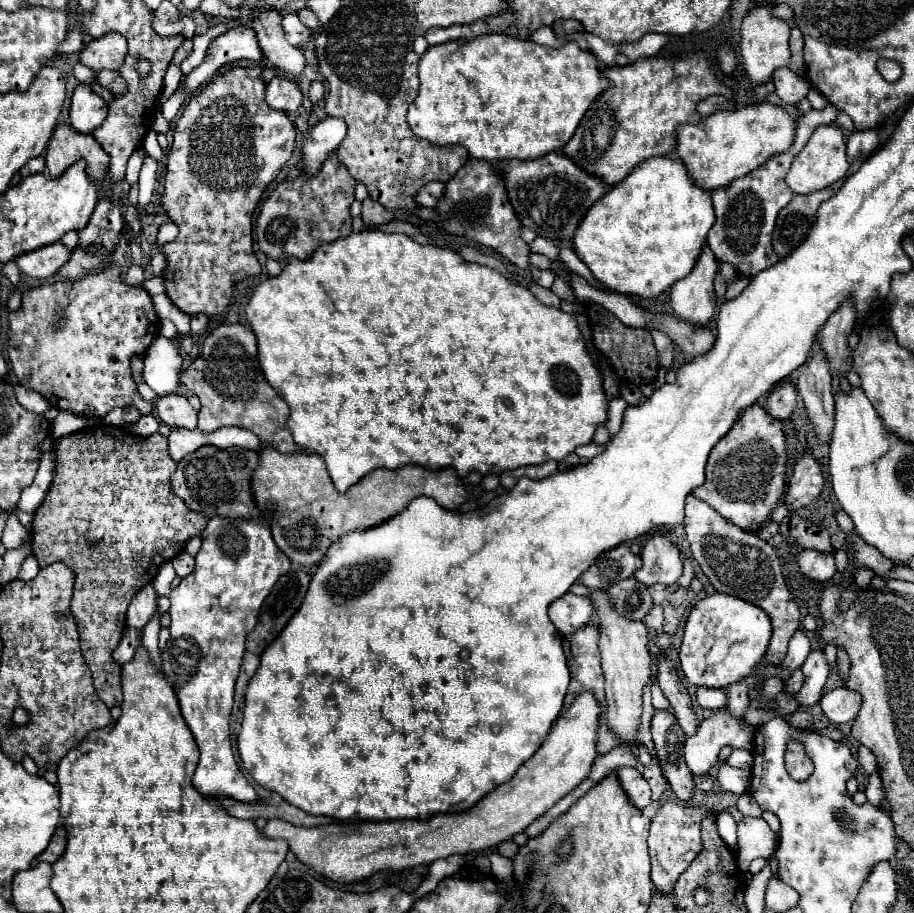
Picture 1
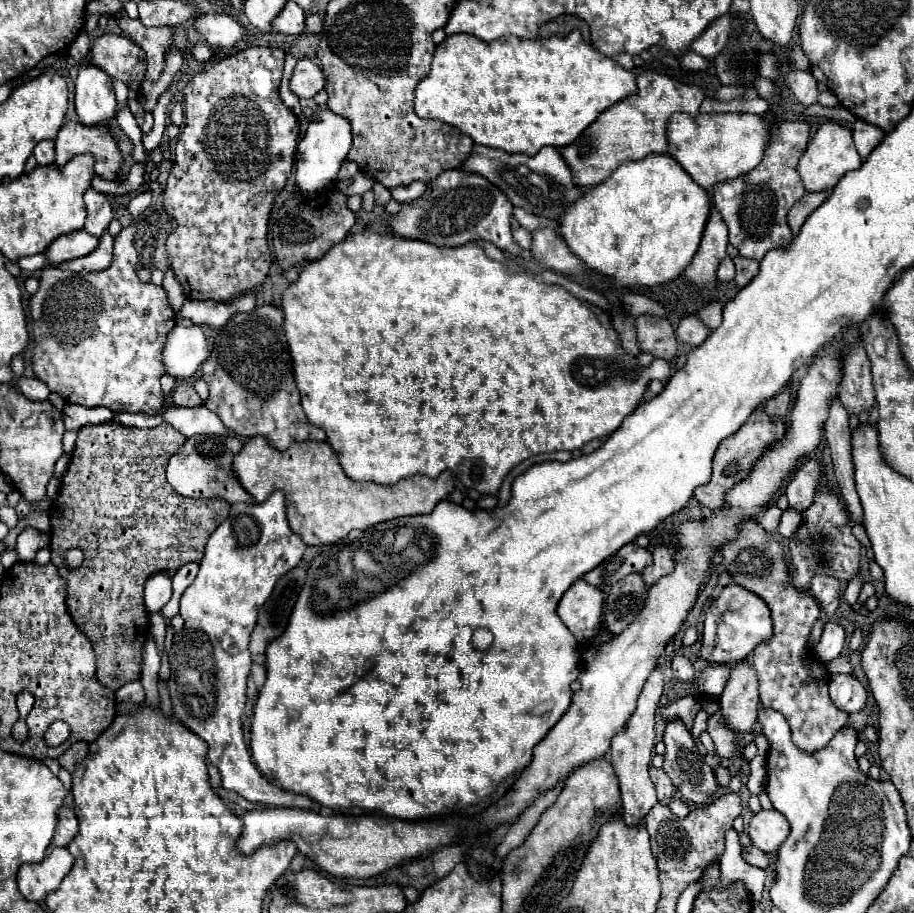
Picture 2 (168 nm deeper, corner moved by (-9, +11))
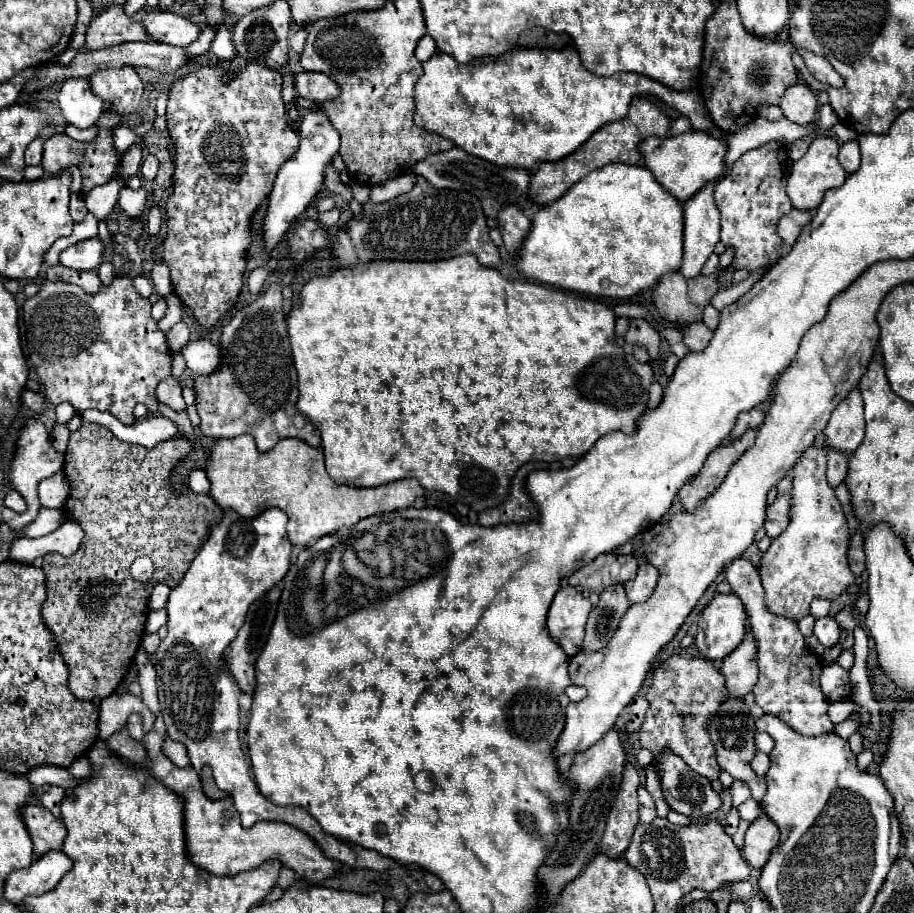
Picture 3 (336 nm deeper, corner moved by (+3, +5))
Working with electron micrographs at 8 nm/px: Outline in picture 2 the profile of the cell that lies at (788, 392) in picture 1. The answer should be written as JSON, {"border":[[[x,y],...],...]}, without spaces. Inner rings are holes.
{"border":[[[784,388],[780,394],[776,394],[774,398],[770,398],[764,404],[764,412],[776,418],[786,418],[788,408],[790,408],[790,390],[788,388]]]}

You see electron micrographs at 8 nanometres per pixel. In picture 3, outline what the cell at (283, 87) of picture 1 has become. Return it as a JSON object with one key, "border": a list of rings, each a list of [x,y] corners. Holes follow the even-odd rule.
{"border":[[[300,72],[294,74],[294,84],[298,96],[312,100],[316,104],[322,104],[326,100],[332,100],[338,96],[336,82],[330,80],[330,76],[322,72]]]}

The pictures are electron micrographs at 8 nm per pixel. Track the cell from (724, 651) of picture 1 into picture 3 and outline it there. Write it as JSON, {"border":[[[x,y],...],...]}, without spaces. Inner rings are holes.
{"border":[[[718,594],[702,612],[694,644],[706,660],[716,662],[732,654],[744,640],[746,632],[748,632],[748,614],[746,614],[742,600],[736,594]]]}

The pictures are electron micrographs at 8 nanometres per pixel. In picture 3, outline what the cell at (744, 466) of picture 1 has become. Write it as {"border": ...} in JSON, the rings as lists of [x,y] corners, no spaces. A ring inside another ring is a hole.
{"border":[[[746,430],[738,440],[730,440],[728,444],[722,444],[708,454],[702,472],[686,486],[682,486],[682,490],[678,492],[688,512],[696,510],[698,504],[706,500],[722,484],[732,464],[754,444],[754,438],[756,438],[756,430]]]}

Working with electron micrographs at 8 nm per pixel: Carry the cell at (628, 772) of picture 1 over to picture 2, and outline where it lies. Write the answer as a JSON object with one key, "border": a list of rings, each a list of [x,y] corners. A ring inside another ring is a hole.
{"border":[[[656,668],[650,674],[644,690],[640,692],[638,706],[636,706],[634,714],[630,716],[630,720],[626,722],[626,726],[611,741],[610,762],[614,764],[614,770],[616,770],[618,780],[620,780],[620,792],[622,792],[622,802],[624,802],[622,820],[628,826],[642,824],[644,816],[658,802],[656,800],[654,784],[650,782],[650,776],[648,776],[648,768],[650,768],[650,760],[652,760],[653,755],[652,751],[656,744],[655,717],[656,710],[658,710],[658,702],[660,702],[660,696],[662,696],[662,688],[664,688],[662,672]]]}

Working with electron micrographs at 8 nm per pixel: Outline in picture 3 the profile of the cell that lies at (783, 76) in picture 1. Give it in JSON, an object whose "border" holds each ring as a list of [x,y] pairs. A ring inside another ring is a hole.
{"border":[[[802,82],[788,86],[780,98],[780,108],[784,116],[796,124],[806,124],[816,120],[818,102],[816,94]]]}

